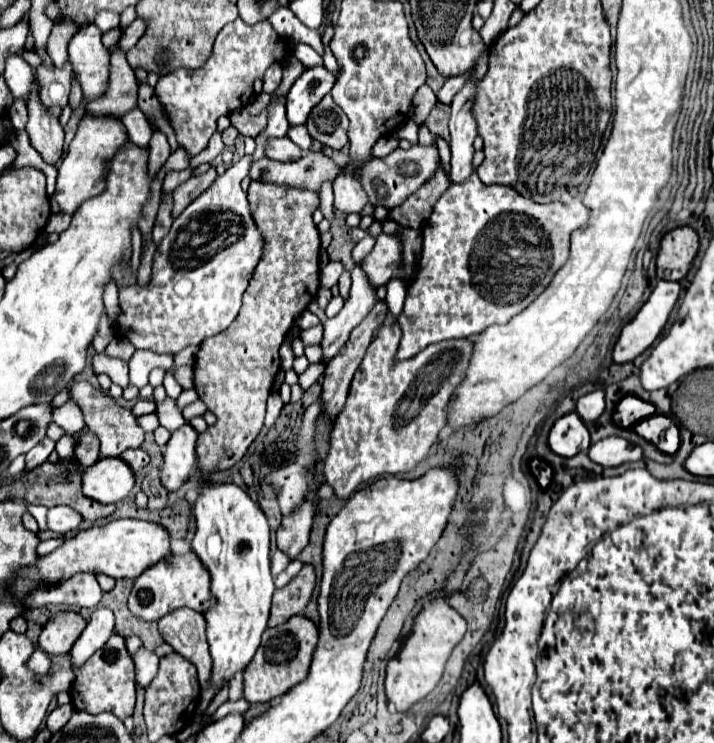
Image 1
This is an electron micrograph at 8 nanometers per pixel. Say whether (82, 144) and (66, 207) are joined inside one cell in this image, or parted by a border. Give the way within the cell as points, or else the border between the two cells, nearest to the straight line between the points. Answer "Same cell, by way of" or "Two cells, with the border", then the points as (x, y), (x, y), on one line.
Same cell, by way of (78, 171), (70, 191)

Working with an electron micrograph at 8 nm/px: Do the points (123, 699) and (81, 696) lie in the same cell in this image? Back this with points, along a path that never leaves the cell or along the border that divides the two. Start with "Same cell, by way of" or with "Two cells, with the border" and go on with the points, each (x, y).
Same cell, by way of (102, 693)

